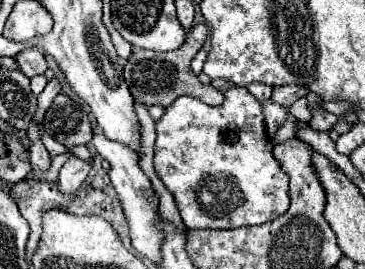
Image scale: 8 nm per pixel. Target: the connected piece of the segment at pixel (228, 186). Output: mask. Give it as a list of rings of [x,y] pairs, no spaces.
[[[229,88],[221,106],[207,106],[197,98],[181,96],[165,108],[165,114],[155,126],[155,172],[173,194],[183,224],[189,230],[225,230],[263,224],[281,216],[289,208],[289,178],[285,178],[285,172],[273,158],[273,142],[265,134],[261,104],[247,92],[247,88]]]

